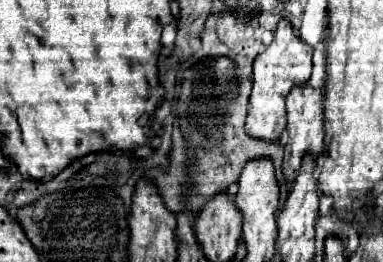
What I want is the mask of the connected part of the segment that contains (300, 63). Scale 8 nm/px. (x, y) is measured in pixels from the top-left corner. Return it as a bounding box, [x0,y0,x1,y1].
[246,20,312,140]

